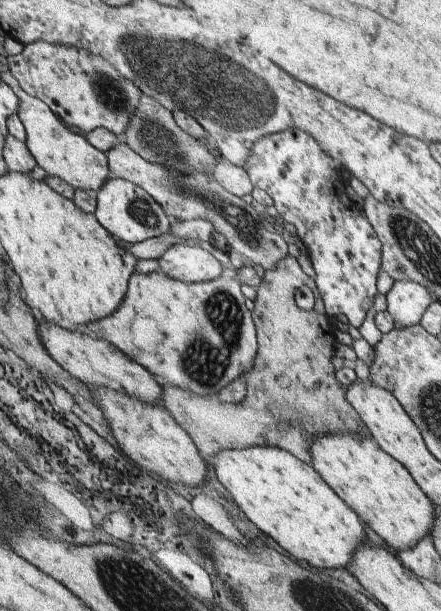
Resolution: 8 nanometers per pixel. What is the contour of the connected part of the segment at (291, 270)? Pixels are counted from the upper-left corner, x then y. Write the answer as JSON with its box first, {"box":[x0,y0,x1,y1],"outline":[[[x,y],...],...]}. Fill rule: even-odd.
{"box":[160,255,371,464],"outline":[[[285,255],[271,270],[266,270],[264,276],[262,277],[261,284],[256,289],[256,298],[254,300],[254,310],[252,311],[252,319],[257,328],[257,337],[258,337],[258,349],[253,359],[252,367],[242,375],[242,378],[246,382],[246,395],[240,403],[228,403],[221,402],[218,399],[218,395],[212,395],[211,397],[201,396],[197,393],[186,391],[185,389],[167,385],[161,382],[162,393],[160,398],[160,404],[165,408],[168,413],[177,421],[177,424],[181,425],[181,428],[185,429],[185,432],[189,433],[189,436],[192,438],[192,442],[195,443],[195,446],[198,448],[198,451],[205,459],[210,459],[214,456],[217,451],[223,449],[246,449],[249,447],[258,447],[261,445],[271,445],[273,447],[282,448],[286,451],[289,451],[293,456],[299,458],[299,460],[305,461],[307,464],[310,464],[310,454],[308,453],[308,444],[319,435],[323,433],[348,433],[356,432],[361,433],[363,436],[371,435],[368,432],[368,428],[365,426],[365,423],[361,420],[361,417],[358,415],[358,412],[347,402],[346,399],[346,386],[342,386],[335,379],[334,366],[331,364],[331,358],[334,357],[334,350],[336,345],[334,326],[329,322],[329,316],[326,314],[324,307],[324,302],[322,301],[319,289],[317,288],[315,279],[307,275],[297,263],[297,259],[292,255]],[[301,286],[309,286],[311,288],[315,300],[314,308],[311,311],[305,311],[304,309],[299,308],[295,303],[295,292],[297,288]]]}

